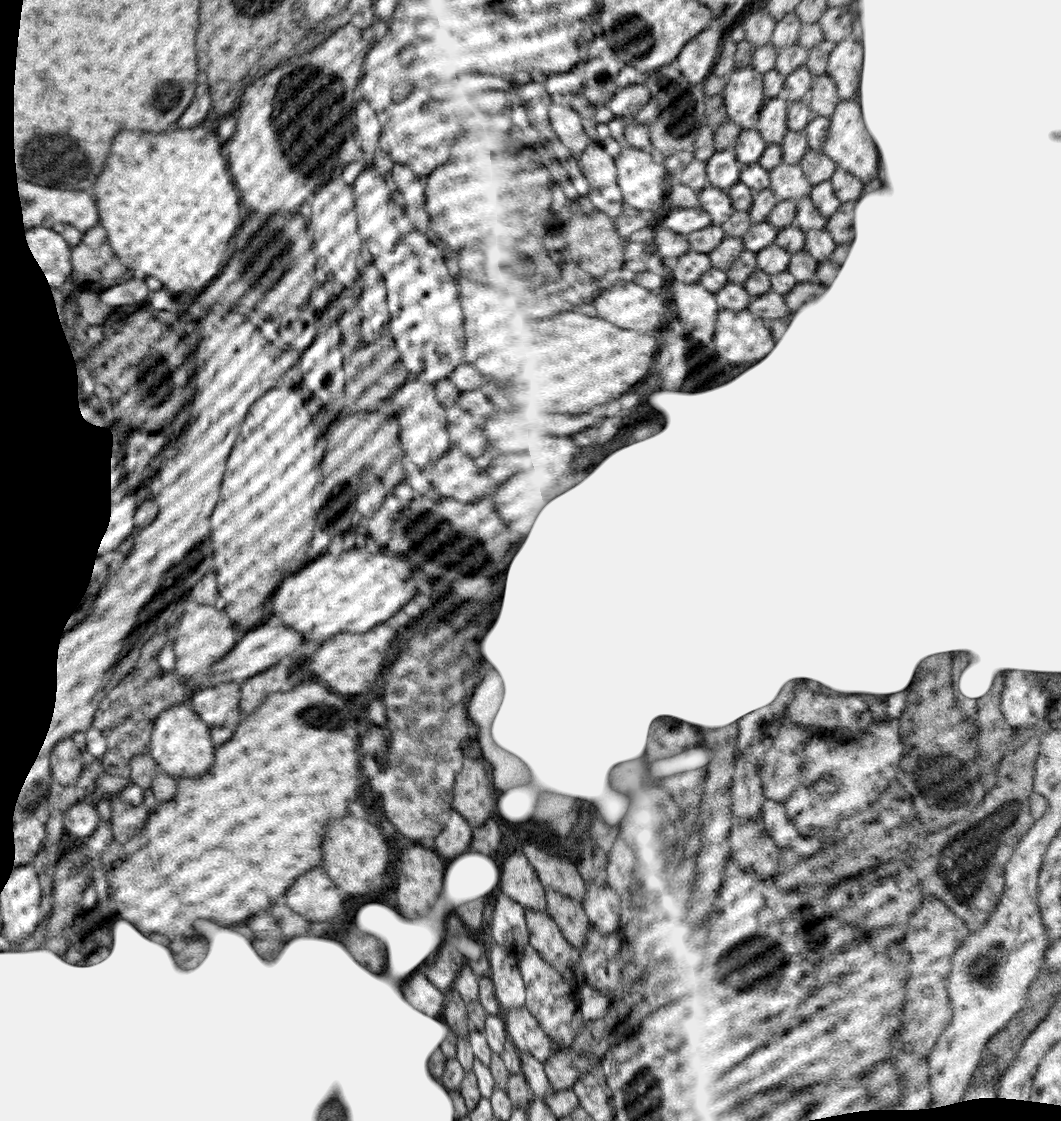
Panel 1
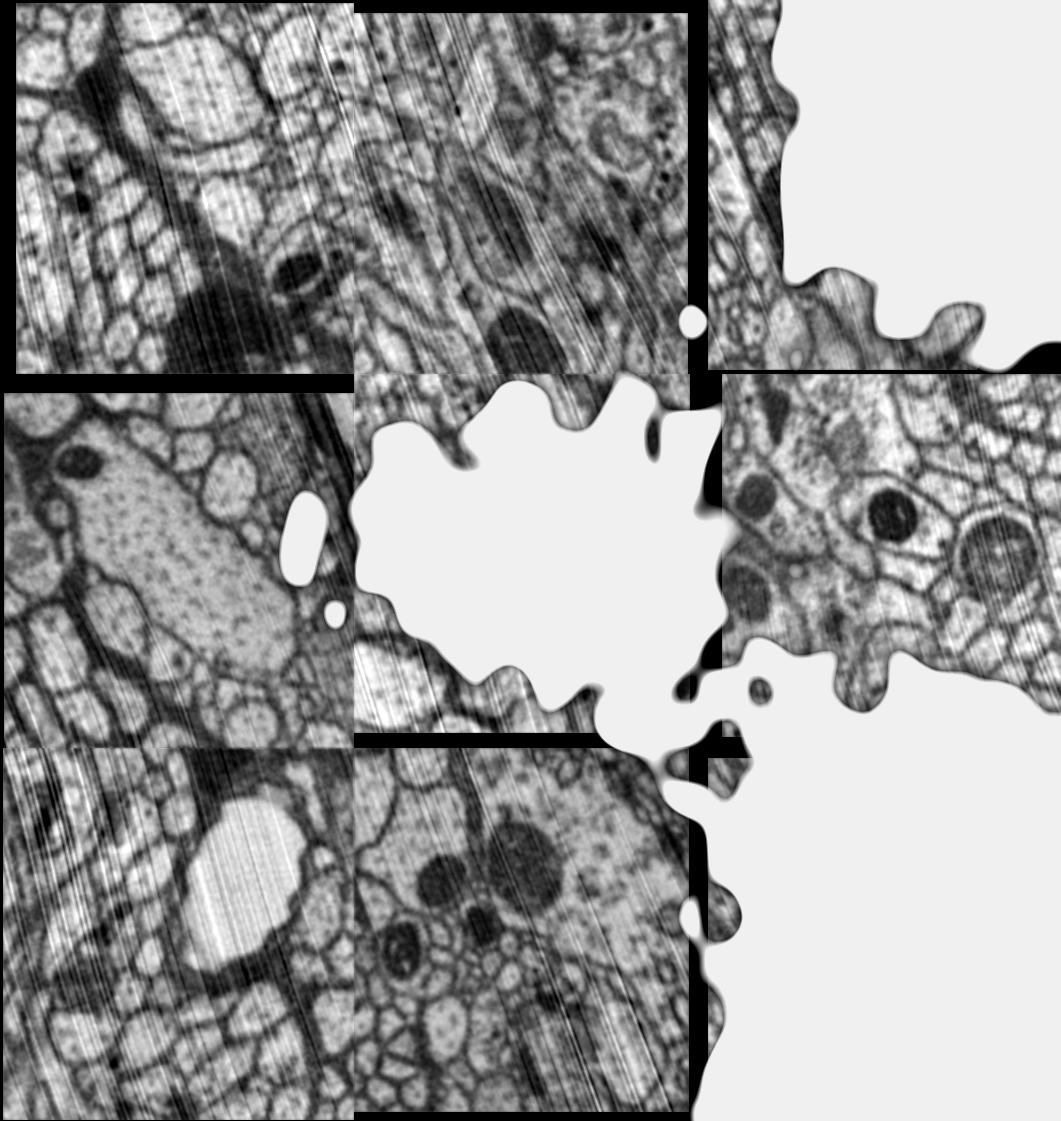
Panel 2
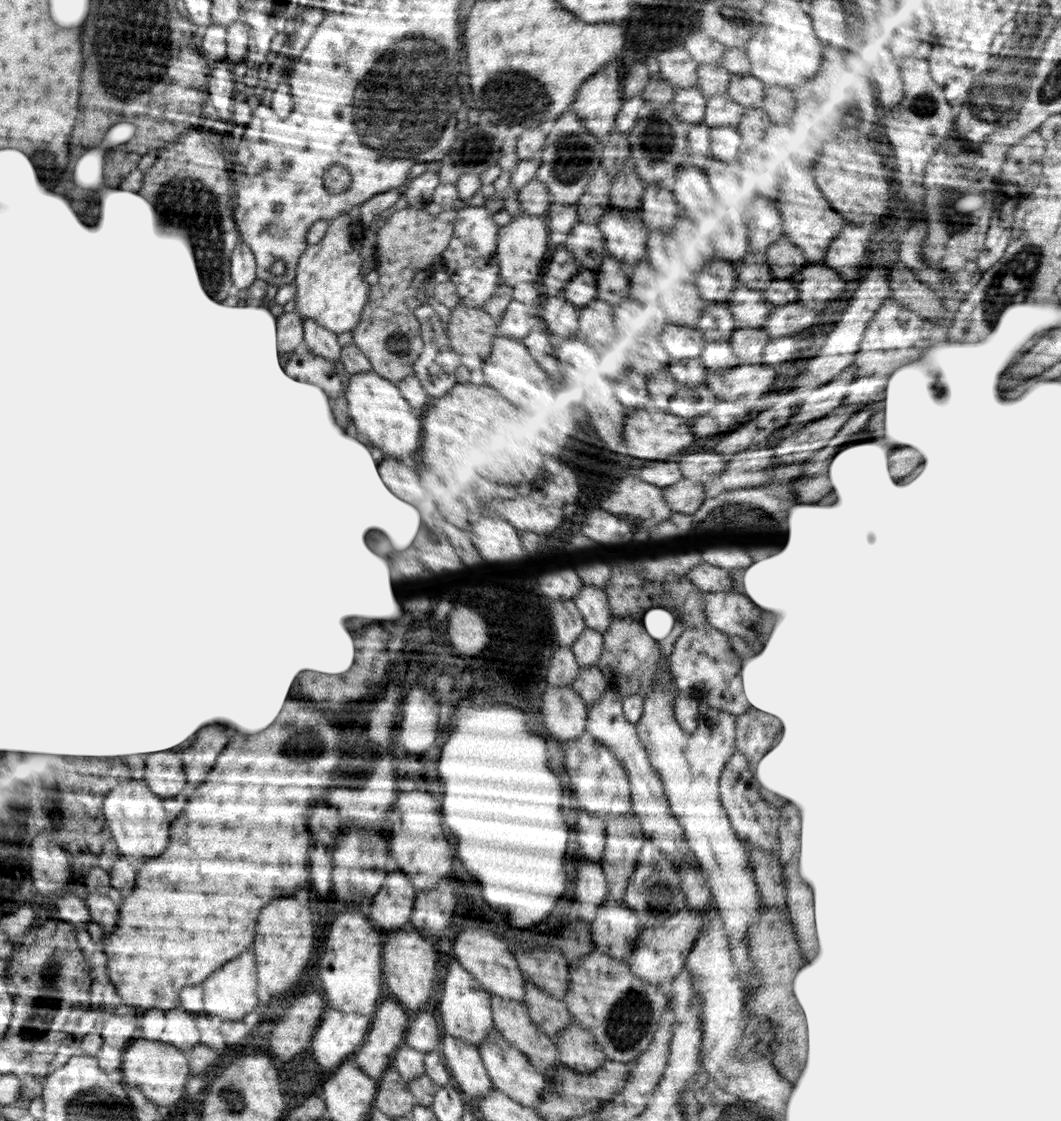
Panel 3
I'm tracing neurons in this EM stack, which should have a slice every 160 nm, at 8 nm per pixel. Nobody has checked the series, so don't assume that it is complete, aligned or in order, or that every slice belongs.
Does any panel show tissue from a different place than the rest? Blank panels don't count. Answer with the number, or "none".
none

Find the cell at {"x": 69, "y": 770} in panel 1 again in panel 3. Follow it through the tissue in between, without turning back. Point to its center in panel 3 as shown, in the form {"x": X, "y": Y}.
{"x": 51, "y": 866}

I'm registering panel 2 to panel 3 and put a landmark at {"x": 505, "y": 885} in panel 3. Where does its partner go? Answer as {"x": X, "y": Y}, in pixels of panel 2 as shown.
{"x": 224, "y": 966}

